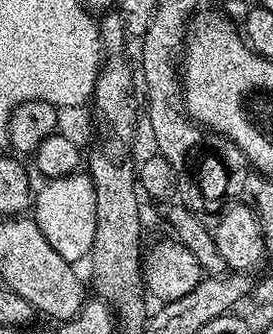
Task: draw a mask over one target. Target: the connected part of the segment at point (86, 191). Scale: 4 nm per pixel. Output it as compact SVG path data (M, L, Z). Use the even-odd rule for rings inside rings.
M75 172L62 178L47 181L35 193L32 216L42 231L46 242L66 261L78 264L91 255L97 211L92 177L84 172Z

